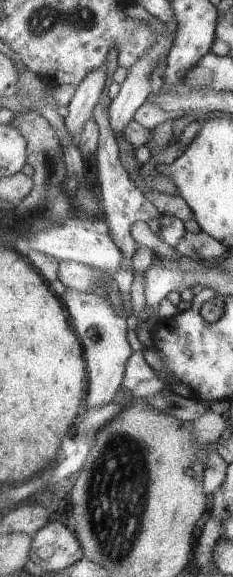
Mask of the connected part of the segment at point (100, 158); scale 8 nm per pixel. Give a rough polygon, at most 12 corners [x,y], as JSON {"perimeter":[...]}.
{"perimeter":[[103,101],[96,171],[111,237],[125,258],[138,250],[135,222],[160,218],[133,183]]}

